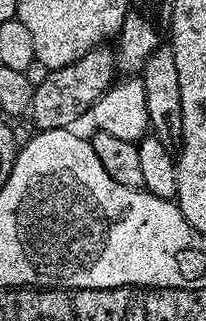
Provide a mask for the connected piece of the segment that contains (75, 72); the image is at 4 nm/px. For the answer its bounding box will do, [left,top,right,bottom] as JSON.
[29,44,116,131]

